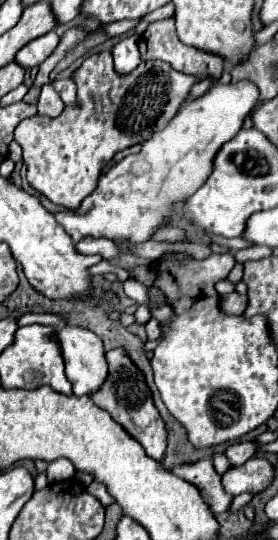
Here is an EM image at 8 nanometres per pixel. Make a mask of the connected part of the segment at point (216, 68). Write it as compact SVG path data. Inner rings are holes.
M173 18L151 24L147 28L147 32L139 38L139 52L141 52L141 60L163 60L163 62L171 64L171 68L175 68L177 72L195 76L197 82L201 82L205 78L213 78L213 82L217 82L221 78L221 72L223 72L223 60L219 60L219 56L185 46L181 40L177 40Z

